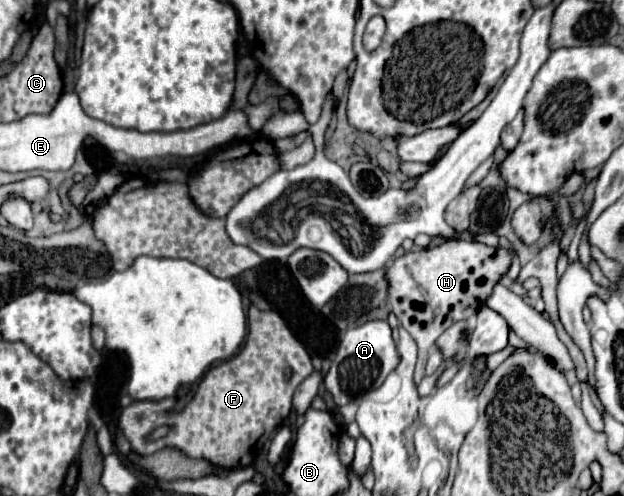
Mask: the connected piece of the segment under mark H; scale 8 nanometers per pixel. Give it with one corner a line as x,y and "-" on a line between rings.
449,240
431,250
407,252
395,258
387,270
389,304
397,314
401,326
415,338
419,346
417,382
423,378
429,350
437,338
455,322
475,316
485,306
489,292
509,272
515,250
503,246
487,246
481,242
455,242

